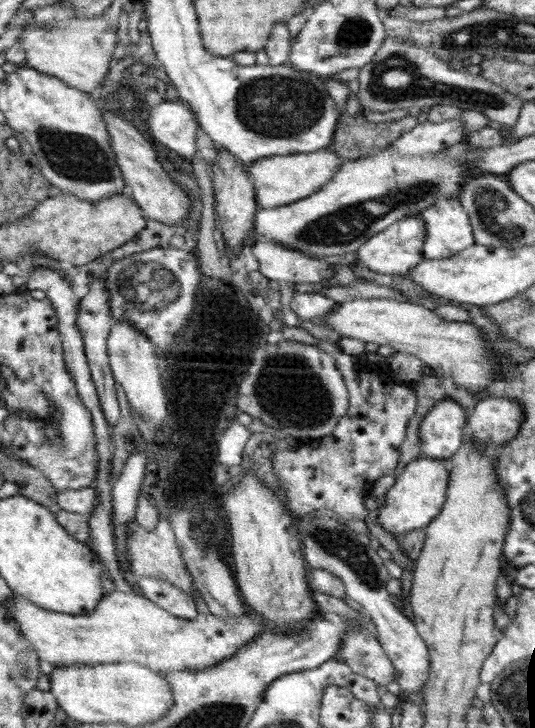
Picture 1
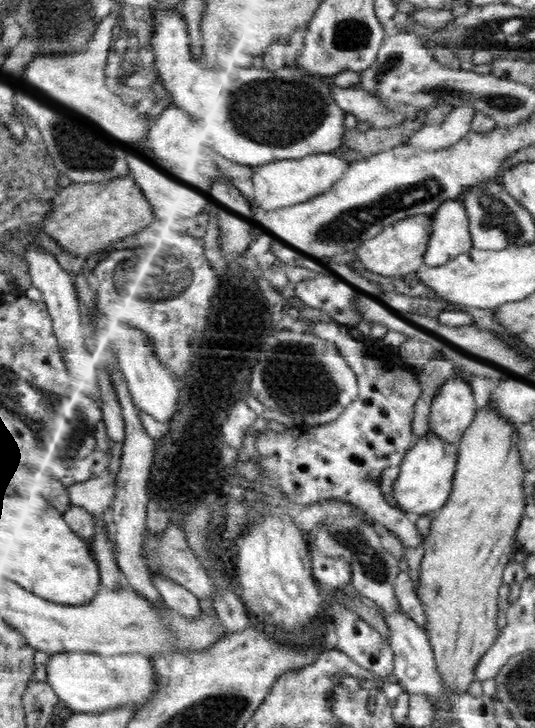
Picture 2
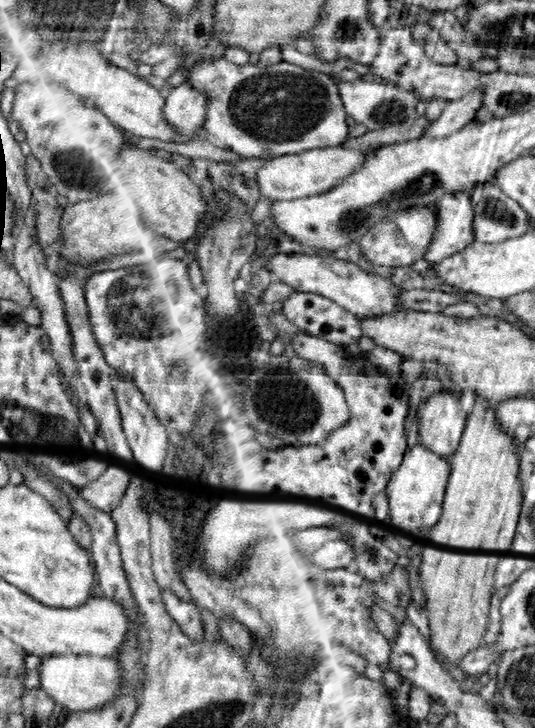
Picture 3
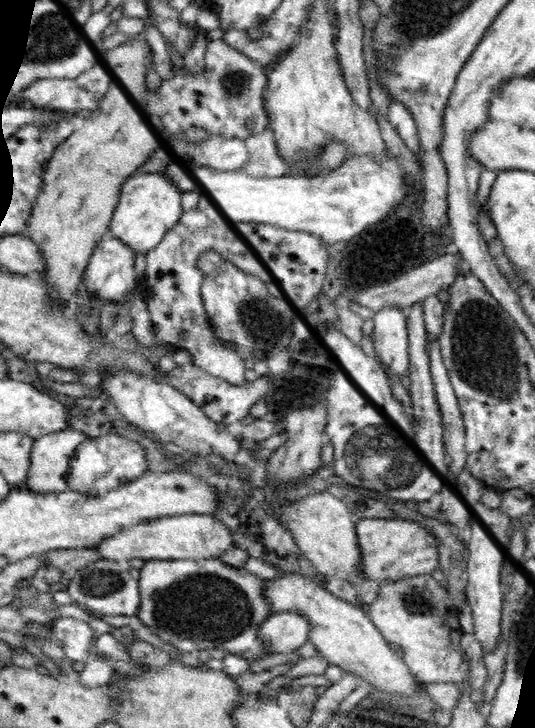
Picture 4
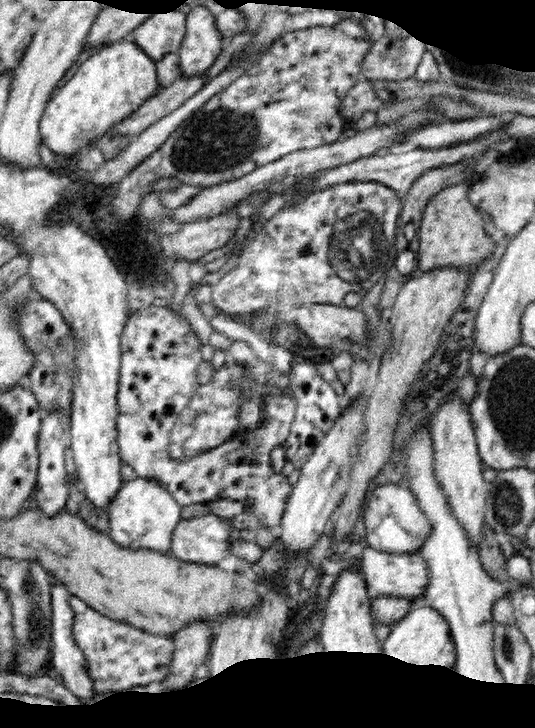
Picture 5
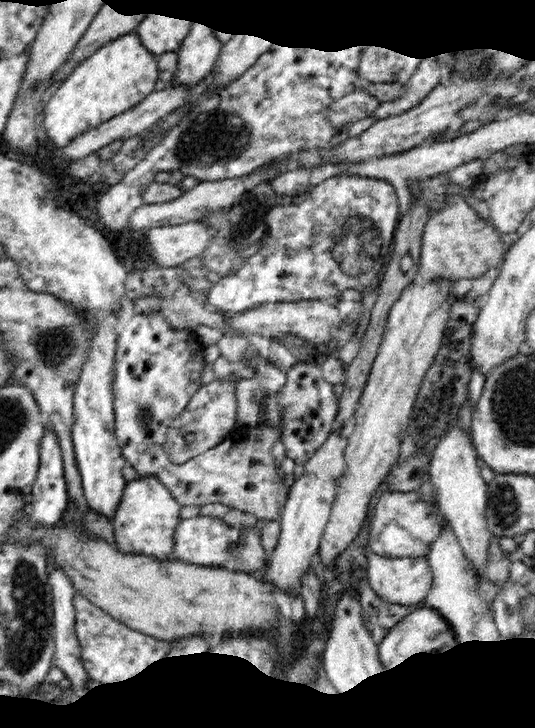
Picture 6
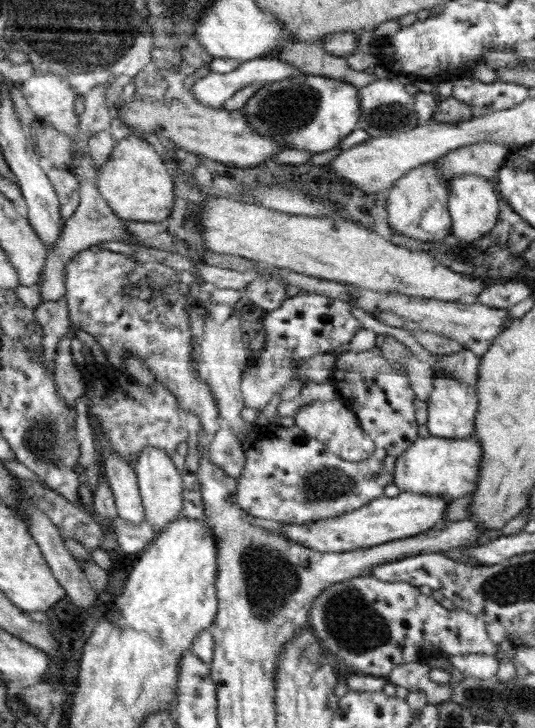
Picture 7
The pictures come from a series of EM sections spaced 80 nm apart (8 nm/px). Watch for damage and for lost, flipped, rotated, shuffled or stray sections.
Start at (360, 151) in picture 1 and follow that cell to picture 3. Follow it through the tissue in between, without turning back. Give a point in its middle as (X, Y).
(411, 129)

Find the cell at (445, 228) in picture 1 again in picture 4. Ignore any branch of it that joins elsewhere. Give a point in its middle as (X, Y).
(46, 471)

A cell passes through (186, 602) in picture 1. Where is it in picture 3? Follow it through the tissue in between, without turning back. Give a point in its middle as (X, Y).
(181, 612)

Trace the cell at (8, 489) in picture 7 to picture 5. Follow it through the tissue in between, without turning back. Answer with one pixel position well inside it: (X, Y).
(201, 44)

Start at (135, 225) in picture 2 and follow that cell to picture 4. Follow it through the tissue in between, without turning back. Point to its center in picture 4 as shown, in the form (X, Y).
(391, 548)

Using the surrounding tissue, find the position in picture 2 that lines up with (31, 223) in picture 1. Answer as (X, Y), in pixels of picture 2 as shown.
(34, 219)

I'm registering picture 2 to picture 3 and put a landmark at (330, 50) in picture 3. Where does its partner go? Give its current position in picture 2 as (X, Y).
(331, 56)

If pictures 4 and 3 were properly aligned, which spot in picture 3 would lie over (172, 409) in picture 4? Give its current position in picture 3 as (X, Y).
(352, 297)

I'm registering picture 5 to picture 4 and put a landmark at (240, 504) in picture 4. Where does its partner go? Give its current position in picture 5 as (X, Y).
(416, 380)

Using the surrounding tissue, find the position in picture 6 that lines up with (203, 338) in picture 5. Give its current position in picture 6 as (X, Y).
(203, 337)

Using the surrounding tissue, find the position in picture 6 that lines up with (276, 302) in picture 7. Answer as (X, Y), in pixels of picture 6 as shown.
(328, 378)

